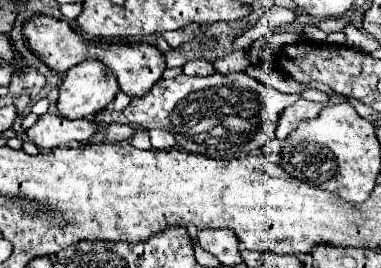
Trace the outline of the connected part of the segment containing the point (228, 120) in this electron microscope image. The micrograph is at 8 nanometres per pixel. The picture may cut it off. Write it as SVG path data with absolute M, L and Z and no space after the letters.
M214 73L210 77L186 77L178 75L174 79L160 79L154 83L154 87L142 95L142 99L132 99L130 105L122 111L132 125L142 125L144 129L166 129L174 135L176 143L196 155L204 157L218 157L218 159L230 159L234 155L252 153L260 147L264 147L276 131L276 121L282 109L292 105L298 99L298 95L284 95L264 83L258 83L256 79L248 77L246 73Z

